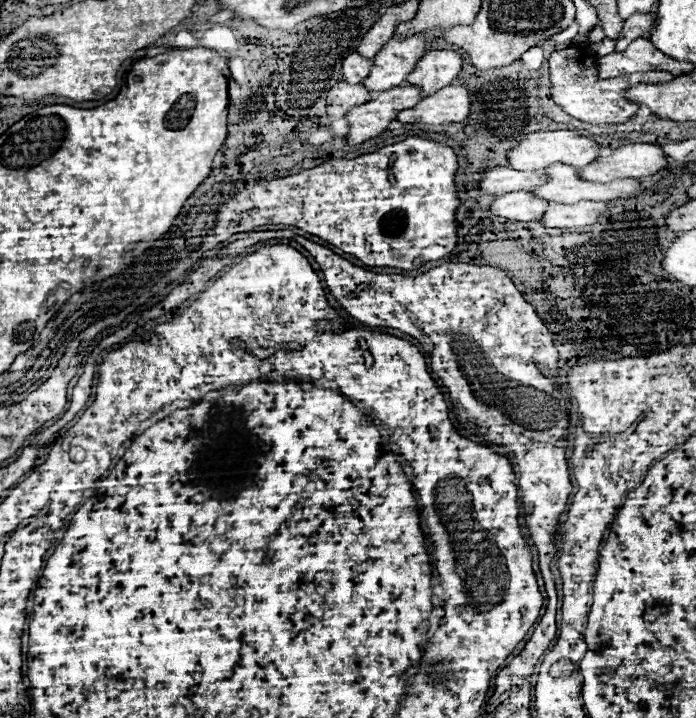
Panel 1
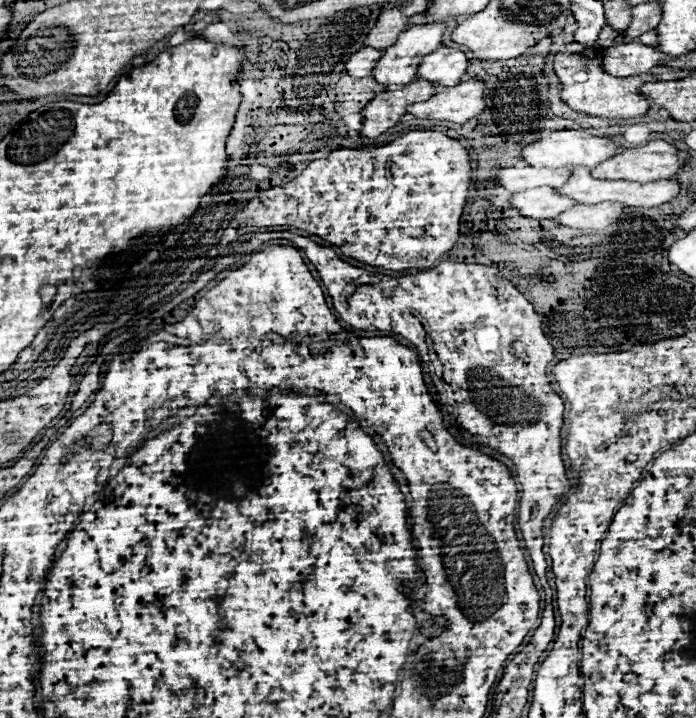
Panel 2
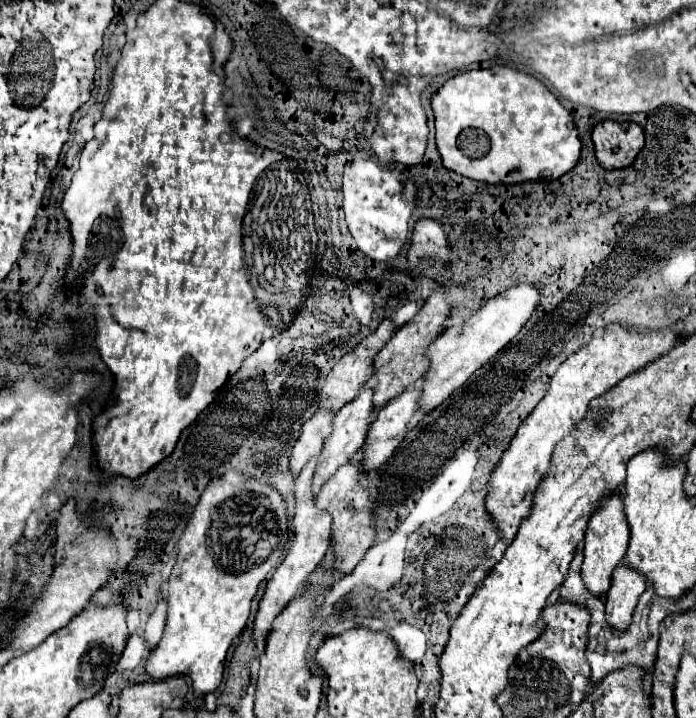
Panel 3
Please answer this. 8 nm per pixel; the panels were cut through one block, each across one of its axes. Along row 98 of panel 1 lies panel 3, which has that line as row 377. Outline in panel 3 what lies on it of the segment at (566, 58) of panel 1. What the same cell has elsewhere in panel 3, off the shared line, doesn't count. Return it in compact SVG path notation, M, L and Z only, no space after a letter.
M610 326L608 330L596 334L582 350L572 354L554 374L550 382L548 394L540 400L534 412L520 424L516 436L512 438L510 446L504 450L500 462L496 464L494 472L488 480L488 494L486 494L486 512L494 522L496 530L502 534L506 542L512 542L520 522L528 516L532 508L534 490L544 478L544 472L550 468L550 458L554 446L570 434L572 426L584 418L590 400L606 394L610 388L616 386L624 376L638 372L640 368L660 358L676 344L676 336L670 330L660 332L640 332L640 330L626 330L620 326Z

